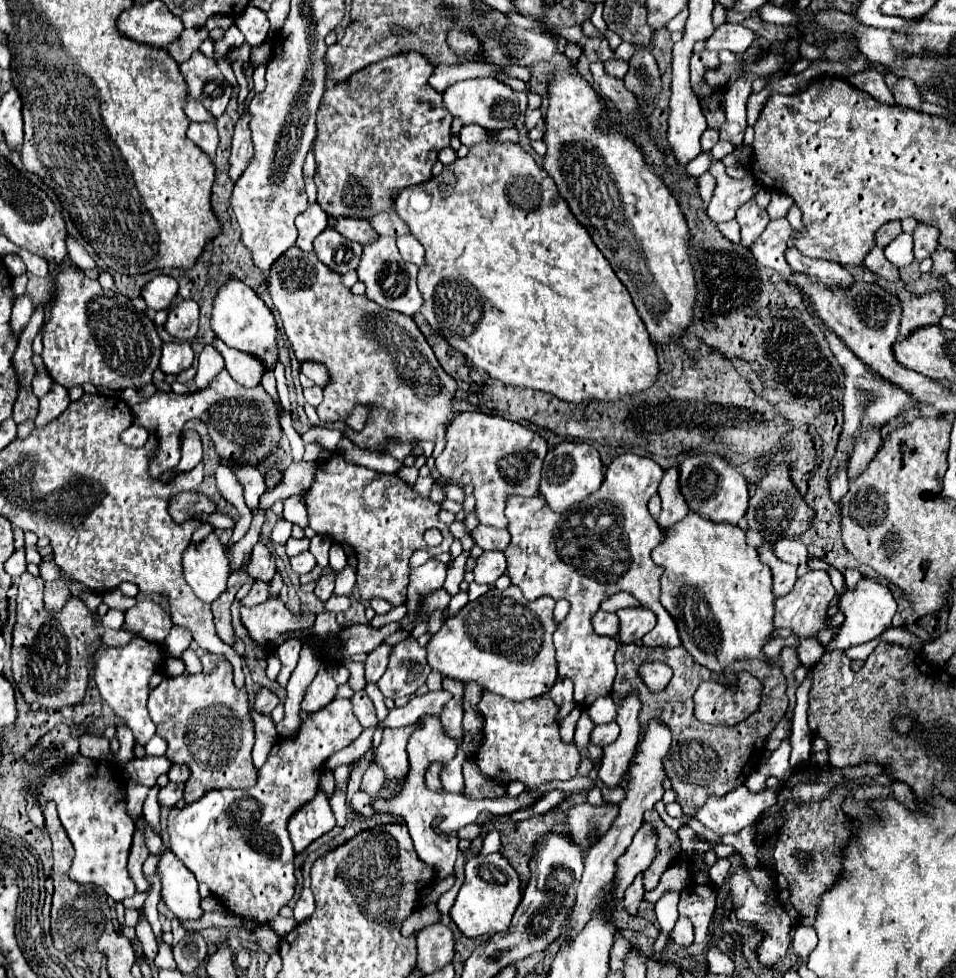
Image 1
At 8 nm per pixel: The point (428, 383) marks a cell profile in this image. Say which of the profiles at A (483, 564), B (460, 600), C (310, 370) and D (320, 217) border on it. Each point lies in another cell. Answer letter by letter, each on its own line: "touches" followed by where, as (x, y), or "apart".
A: apart
B: apart
C: touches (322, 365)
D: touches (303, 250)

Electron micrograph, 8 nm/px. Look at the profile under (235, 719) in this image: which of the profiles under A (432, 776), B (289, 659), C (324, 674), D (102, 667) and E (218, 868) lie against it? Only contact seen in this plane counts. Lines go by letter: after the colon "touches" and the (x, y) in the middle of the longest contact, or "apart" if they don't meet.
A: apart
B: apart
C: apart
D: touches (149, 713)
E: touches (226, 787)

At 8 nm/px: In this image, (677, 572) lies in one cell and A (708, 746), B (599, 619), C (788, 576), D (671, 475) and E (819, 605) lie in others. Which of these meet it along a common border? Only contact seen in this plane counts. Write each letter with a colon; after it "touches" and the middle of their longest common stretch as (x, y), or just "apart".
A: touches (693, 657)
B: apart
C: touches (769, 570)
D: touches (677, 521)
E: touches (773, 614)

